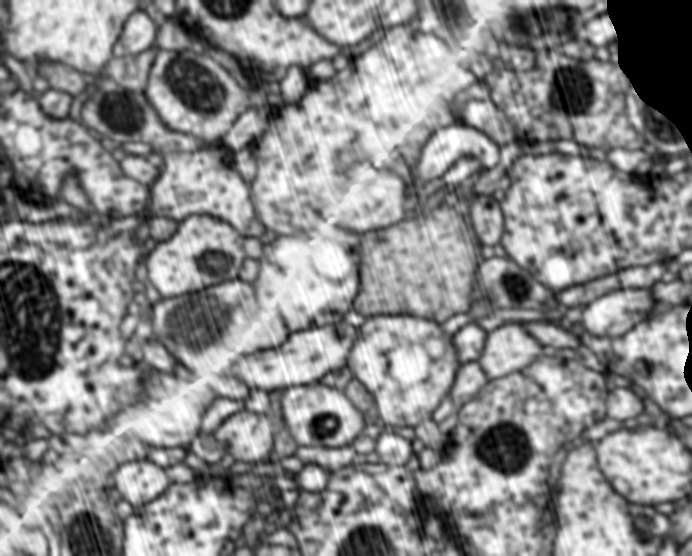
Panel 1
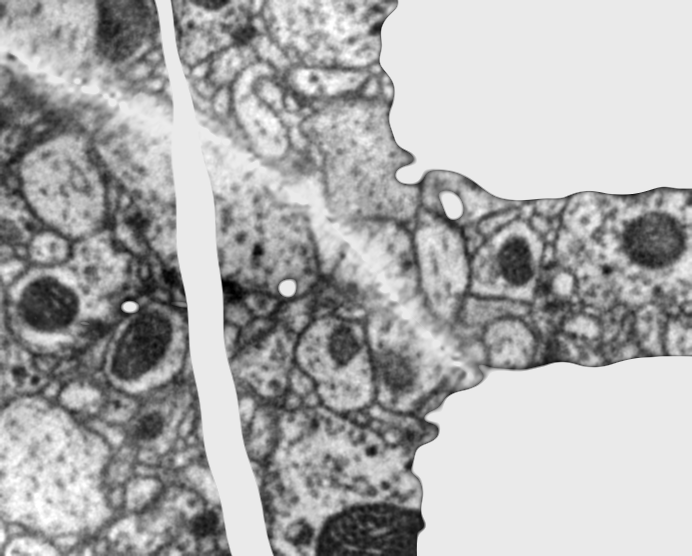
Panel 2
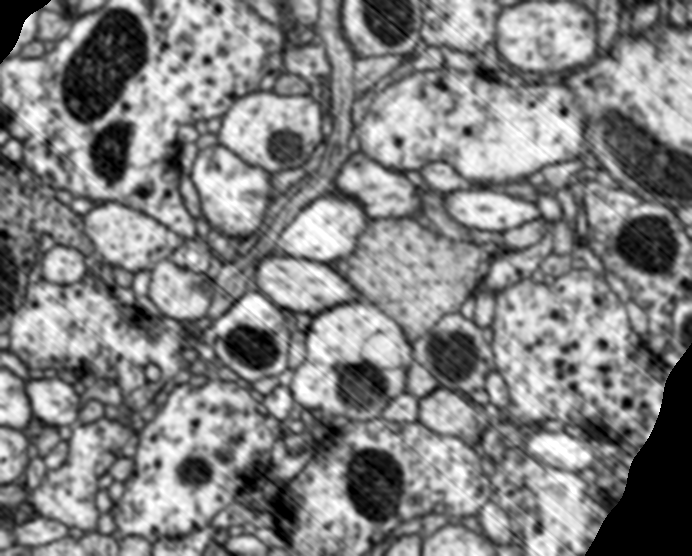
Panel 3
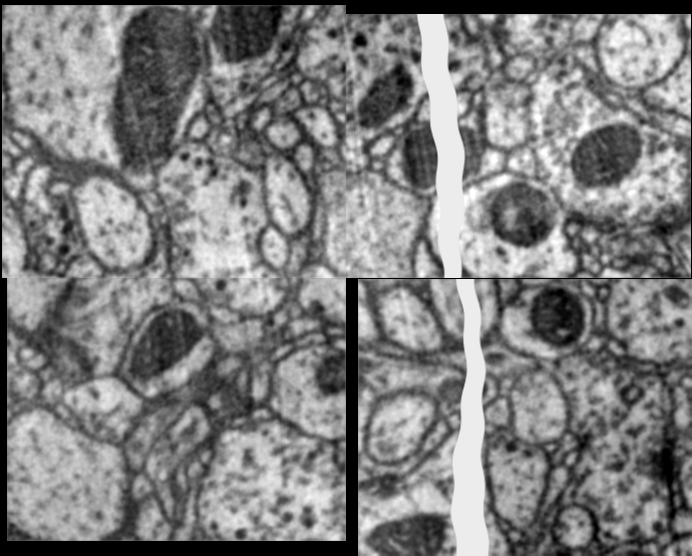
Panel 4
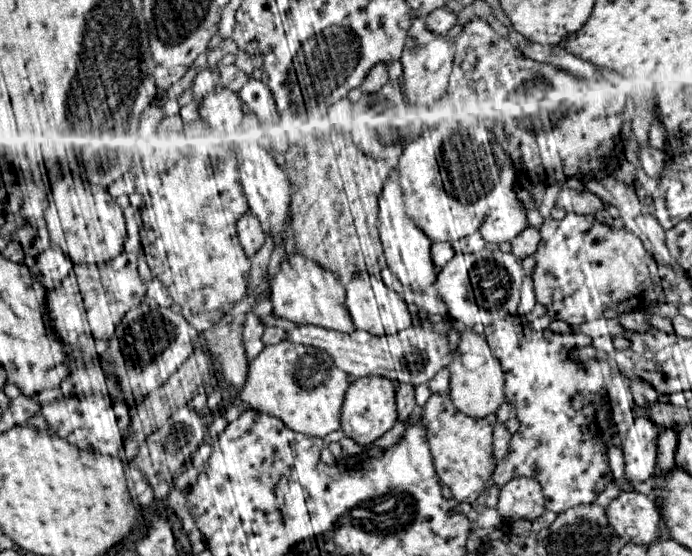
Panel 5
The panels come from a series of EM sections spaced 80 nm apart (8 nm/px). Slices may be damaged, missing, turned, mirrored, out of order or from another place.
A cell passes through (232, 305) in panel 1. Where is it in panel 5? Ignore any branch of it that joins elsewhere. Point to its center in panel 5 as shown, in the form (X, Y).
(371, 410)

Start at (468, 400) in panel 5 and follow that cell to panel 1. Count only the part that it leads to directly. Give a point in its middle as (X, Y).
(247, 437)

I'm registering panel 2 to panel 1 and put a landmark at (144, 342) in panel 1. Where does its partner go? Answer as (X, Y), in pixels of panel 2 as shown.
(412, 426)

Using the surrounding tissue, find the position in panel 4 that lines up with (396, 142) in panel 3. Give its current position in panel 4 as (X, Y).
(269, 278)

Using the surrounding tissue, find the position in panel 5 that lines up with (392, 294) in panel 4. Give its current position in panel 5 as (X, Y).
(348, 271)

